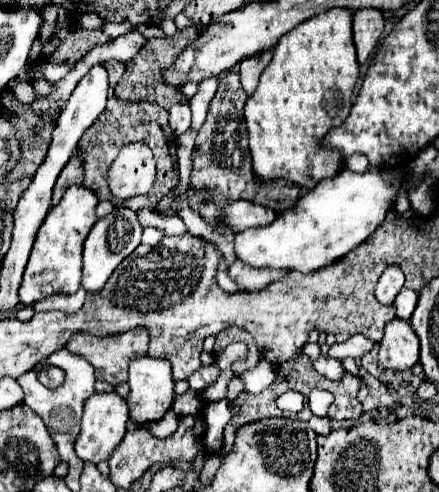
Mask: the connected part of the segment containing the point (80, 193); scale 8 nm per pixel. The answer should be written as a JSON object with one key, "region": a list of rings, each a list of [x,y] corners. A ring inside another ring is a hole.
{"region":[[[70,186],[62,196],[60,204],[48,212],[36,234],[36,242],[20,286],[22,306],[32,306],[34,302],[52,294],[74,294],[80,288],[82,244],[98,220],[96,204],[98,198],[92,190],[88,190],[86,186]]]}

